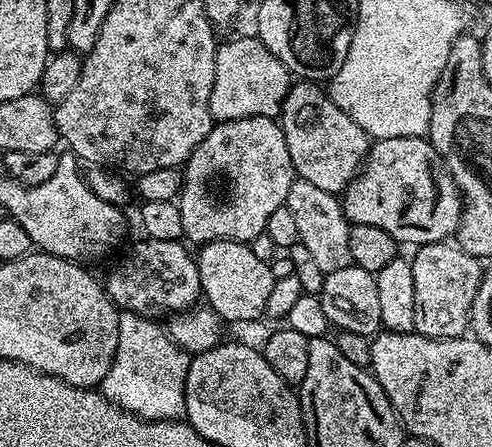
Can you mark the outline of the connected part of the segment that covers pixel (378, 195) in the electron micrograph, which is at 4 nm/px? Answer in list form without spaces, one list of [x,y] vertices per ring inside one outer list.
[[[423,136],[375,141],[369,147],[368,157],[364,159],[360,171],[342,193],[344,217],[351,225],[378,226],[378,230],[386,230],[386,234],[393,236],[400,246],[438,244],[455,237],[456,227],[460,225],[462,197],[451,176],[444,174],[441,175],[441,180],[436,180],[432,173],[432,160],[434,161],[432,145]]]

